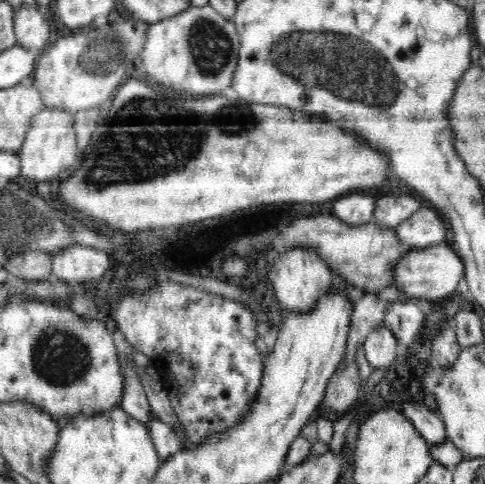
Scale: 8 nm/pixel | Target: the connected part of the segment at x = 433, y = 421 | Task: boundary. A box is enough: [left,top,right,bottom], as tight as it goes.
[401,402,447,446]

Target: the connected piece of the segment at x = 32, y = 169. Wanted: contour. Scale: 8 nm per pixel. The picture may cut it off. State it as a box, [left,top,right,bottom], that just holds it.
[21,108,81,184]

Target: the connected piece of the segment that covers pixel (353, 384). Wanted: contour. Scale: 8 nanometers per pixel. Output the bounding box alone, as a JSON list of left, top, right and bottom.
[322,362,359,412]

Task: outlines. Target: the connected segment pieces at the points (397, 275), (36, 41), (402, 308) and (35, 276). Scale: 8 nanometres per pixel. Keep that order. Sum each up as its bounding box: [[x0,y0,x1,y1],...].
[[390,240,465,301],[13,3,50,55],[382,300,428,349],[3,250,53,281]]

